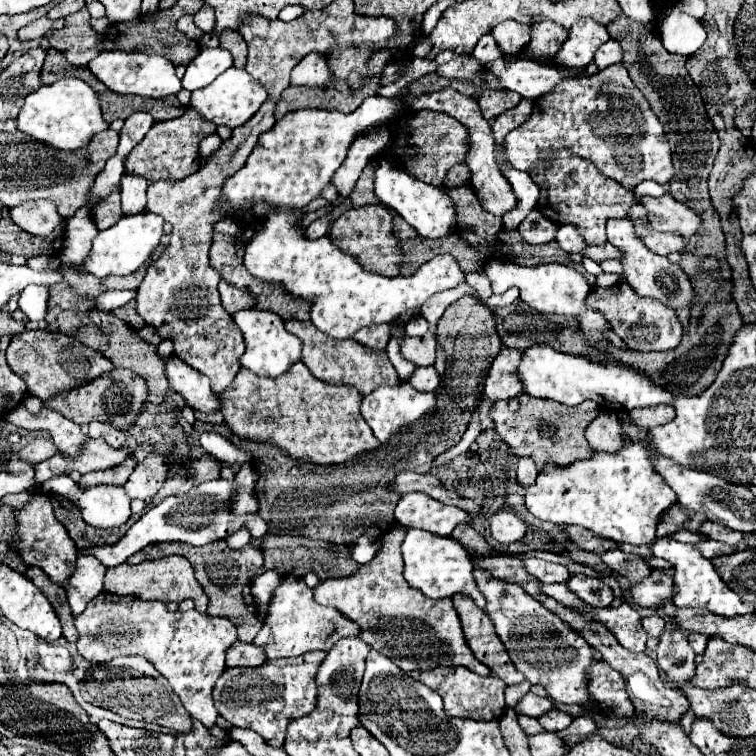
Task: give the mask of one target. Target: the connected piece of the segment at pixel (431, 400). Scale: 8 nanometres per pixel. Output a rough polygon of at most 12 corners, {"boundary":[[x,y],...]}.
{"boundary":[[409,382],[363,396],[361,414],[379,442],[433,414],[435,392]]}

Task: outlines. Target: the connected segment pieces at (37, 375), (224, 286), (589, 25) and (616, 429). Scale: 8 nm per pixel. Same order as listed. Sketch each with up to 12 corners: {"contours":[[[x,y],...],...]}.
{"contours":[[[49,330],[15,334],[7,364],[49,400],[115,366]],[[219,282],[223,308],[233,316],[251,308],[253,298],[229,282]],[[591,18],[573,24],[555,62],[585,68],[609,40]],[[601,412],[587,428],[593,450],[615,452],[621,424],[615,412]]]}

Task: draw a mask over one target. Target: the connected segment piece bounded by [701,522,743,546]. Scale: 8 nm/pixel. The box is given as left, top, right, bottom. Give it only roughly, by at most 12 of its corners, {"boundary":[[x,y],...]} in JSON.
{"boundary":[[705,522],[701,532],[725,544],[739,544],[741,532]]}

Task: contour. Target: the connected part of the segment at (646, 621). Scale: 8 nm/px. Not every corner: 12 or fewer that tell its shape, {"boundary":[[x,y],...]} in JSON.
{"boundary":[[657,616],[643,618],[645,632],[653,638],[659,638],[665,620]]}

